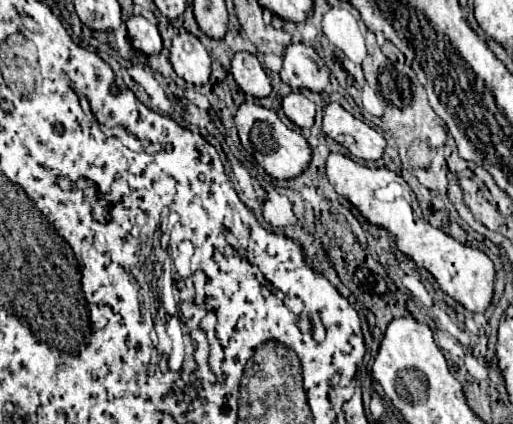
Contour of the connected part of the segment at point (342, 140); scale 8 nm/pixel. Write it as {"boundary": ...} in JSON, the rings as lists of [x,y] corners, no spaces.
{"boundary":[[[330,102],[326,106],[322,128],[332,140],[336,140],[350,154],[354,154],[362,160],[376,162],[384,154],[386,140],[382,138],[382,134],[378,134],[374,128],[370,128],[362,120],[356,120],[352,114],[348,114],[336,102]]]}

